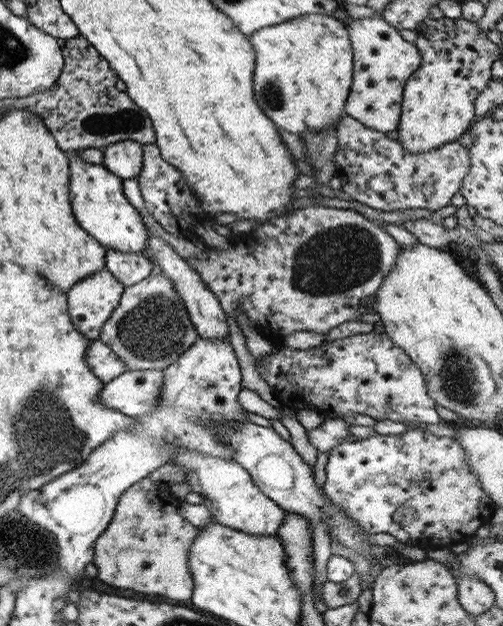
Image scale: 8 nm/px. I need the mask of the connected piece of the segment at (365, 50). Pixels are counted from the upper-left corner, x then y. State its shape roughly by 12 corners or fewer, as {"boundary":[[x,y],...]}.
{"boundary":[[380,18],[345,21],[352,80],[343,111],[397,129],[419,52]]}

